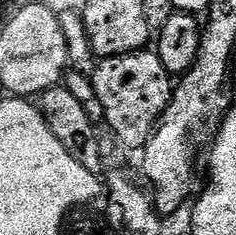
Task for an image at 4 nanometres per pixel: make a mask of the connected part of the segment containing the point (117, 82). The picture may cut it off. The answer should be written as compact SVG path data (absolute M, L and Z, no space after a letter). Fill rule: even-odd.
M156 51L128 52L122 56L98 59L97 69L91 75L95 94L103 102L104 123L125 144L136 150L144 149L157 119L173 98L174 81L165 69Z

